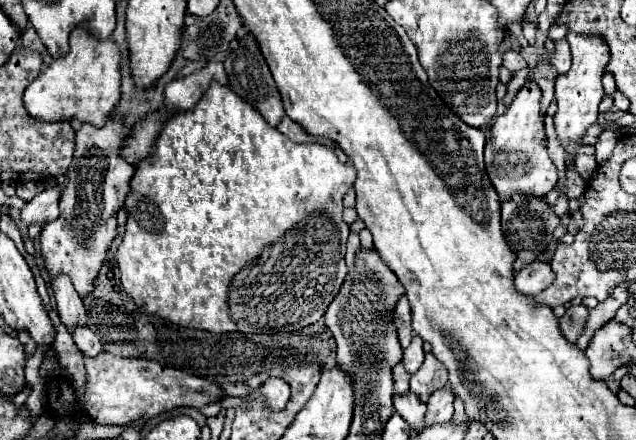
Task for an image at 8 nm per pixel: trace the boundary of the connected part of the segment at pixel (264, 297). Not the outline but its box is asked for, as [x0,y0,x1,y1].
[117,81,355,333]

